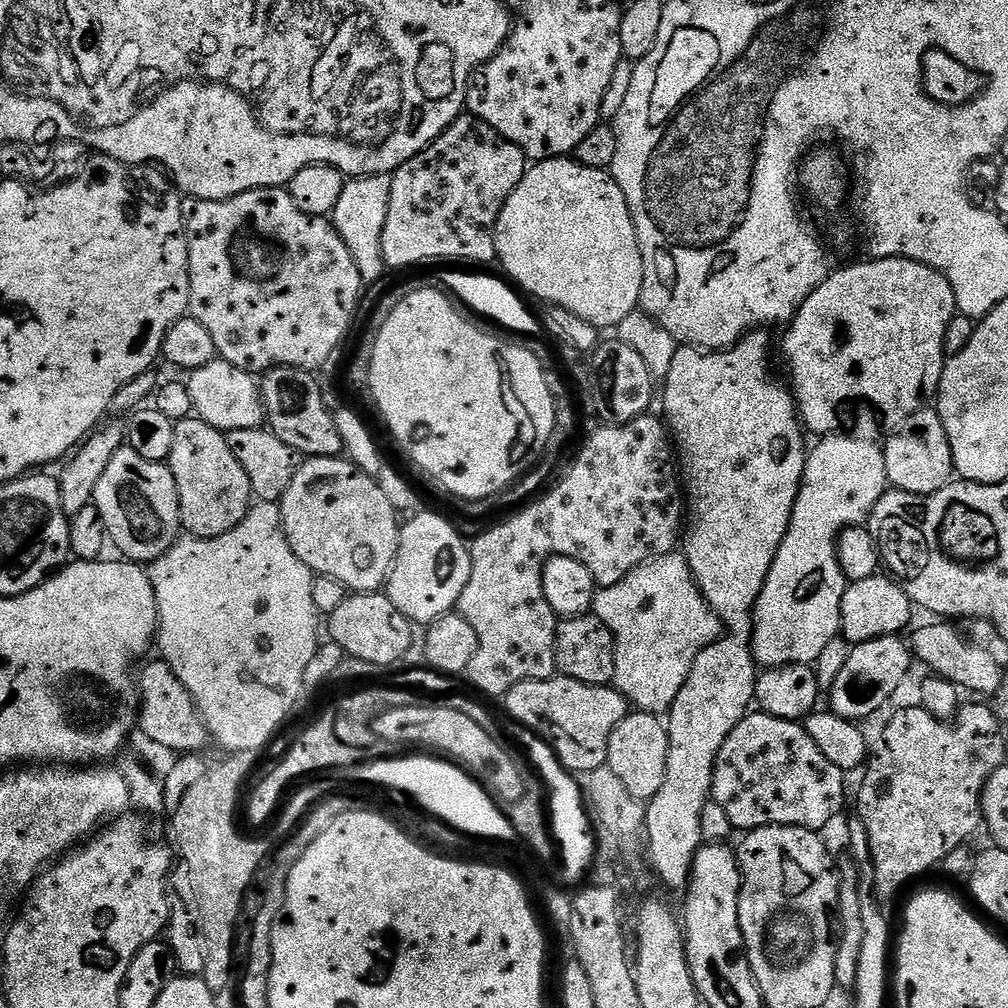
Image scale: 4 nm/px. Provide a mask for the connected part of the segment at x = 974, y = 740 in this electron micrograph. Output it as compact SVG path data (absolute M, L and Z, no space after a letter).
M965 703L963 707L961 707L960 711L956 713L954 717L954 722L945 722L941 717L935 716L934 714L930 714L928 711L926 711L922 706L915 706L916 708L904 708L901 710L901 712L896 712L893 714L892 717L888 720L888 725L885 726L884 729L880 732L880 741L875 741L874 747L871 749L870 752L870 759L867 761L866 769L868 768L868 773L864 776L864 781L860 784L860 793L856 796L856 808L858 811L858 819L864 823L866 826L866 834L870 838L870 850L872 851L872 861L874 862L874 870L876 871L876 882L875 882L875 889L877 897L881 901L887 902L888 899L891 898L892 895L895 894L896 891L899 890L900 887L903 886L904 883L907 882L907 880L912 880L915 878L915 876L920 876L923 874L923 872L928 872L931 870L932 867L943 865L944 859L946 858L946 854L950 854L954 851L956 848L962 848L965 847L969 843L968 839L971 838L972 835L975 834L976 831L981 831L982 828L982 813L980 811L980 799L982 798L982 794L984 793L984 787L986 786L986 782L990 778L990 774L994 774L994 770L998 770L999 768L1005 767L1006 760L1004 760L1004 735L1006 735L1005 729L1001 727L1001 723L999 720L996 719L996 713L994 713L993 709L989 707L989 705L986 703L984 704L968 704Z

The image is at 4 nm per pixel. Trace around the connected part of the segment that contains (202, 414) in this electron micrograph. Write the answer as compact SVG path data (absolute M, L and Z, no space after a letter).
M217 358L206 366L191 369L189 376L192 377L187 377L186 383L193 413L219 432L227 434L234 430L258 428L265 423L264 399L253 373L233 368L230 362Z

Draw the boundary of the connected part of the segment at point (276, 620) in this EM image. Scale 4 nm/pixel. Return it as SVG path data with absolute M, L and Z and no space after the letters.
M265 500L253 503L252 507L249 508L246 518L238 526L234 526L234 530L230 530L226 534L222 534L218 538L198 538L197 536L185 535L183 538L176 541L173 544L170 551L166 554L162 554L153 560L150 567L147 569L148 577L152 583L152 589L154 590L154 598L156 599L156 605L158 606L158 618L160 619L158 625L158 652L160 648L159 655L162 657L165 664L170 666L170 670L174 670L174 674L178 678L178 682L182 682L182 686L186 686L186 690L190 690L190 694L194 698L196 703L196 709L200 712L200 717L204 719L204 724L208 727L208 735L213 741L216 740L225 748L225 753L231 754L233 752L250 752L253 754L259 753L259 748L264 748L272 740L272 735L279 730L284 724L284 719L291 714L296 708L296 703L300 700L300 695L305 695L305 688L303 682L303 674L306 672L306 666L309 665L310 660L314 658L316 649L322 644L321 638L319 639L316 635L319 634L320 628L322 632L322 617L318 609L314 606L314 586L312 585L314 574L311 570L304 565L302 558L298 558L298 554L294 554L294 550L290 550L290 542L286 538L284 533L284 523L282 522L282 514L280 513L279 503L271 504Z

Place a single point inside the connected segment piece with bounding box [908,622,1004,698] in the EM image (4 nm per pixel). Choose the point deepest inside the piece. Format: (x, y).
(951, 655)

